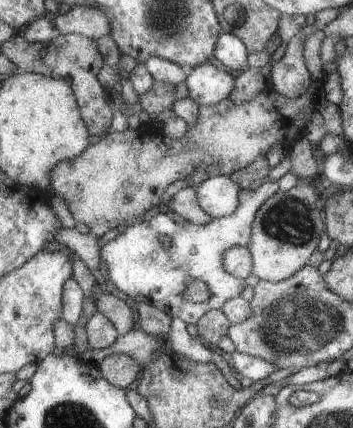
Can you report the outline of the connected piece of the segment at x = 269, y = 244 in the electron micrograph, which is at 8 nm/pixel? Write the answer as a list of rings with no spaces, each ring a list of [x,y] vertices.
[[[298,184],[291,190],[274,194],[261,207],[247,245],[253,262],[253,276],[261,281],[278,283],[297,274],[304,267],[308,258],[314,254],[320,236],[324,234],[325,218],[320,204],[324,204],[324,200],[318,198],[312,184]]]

